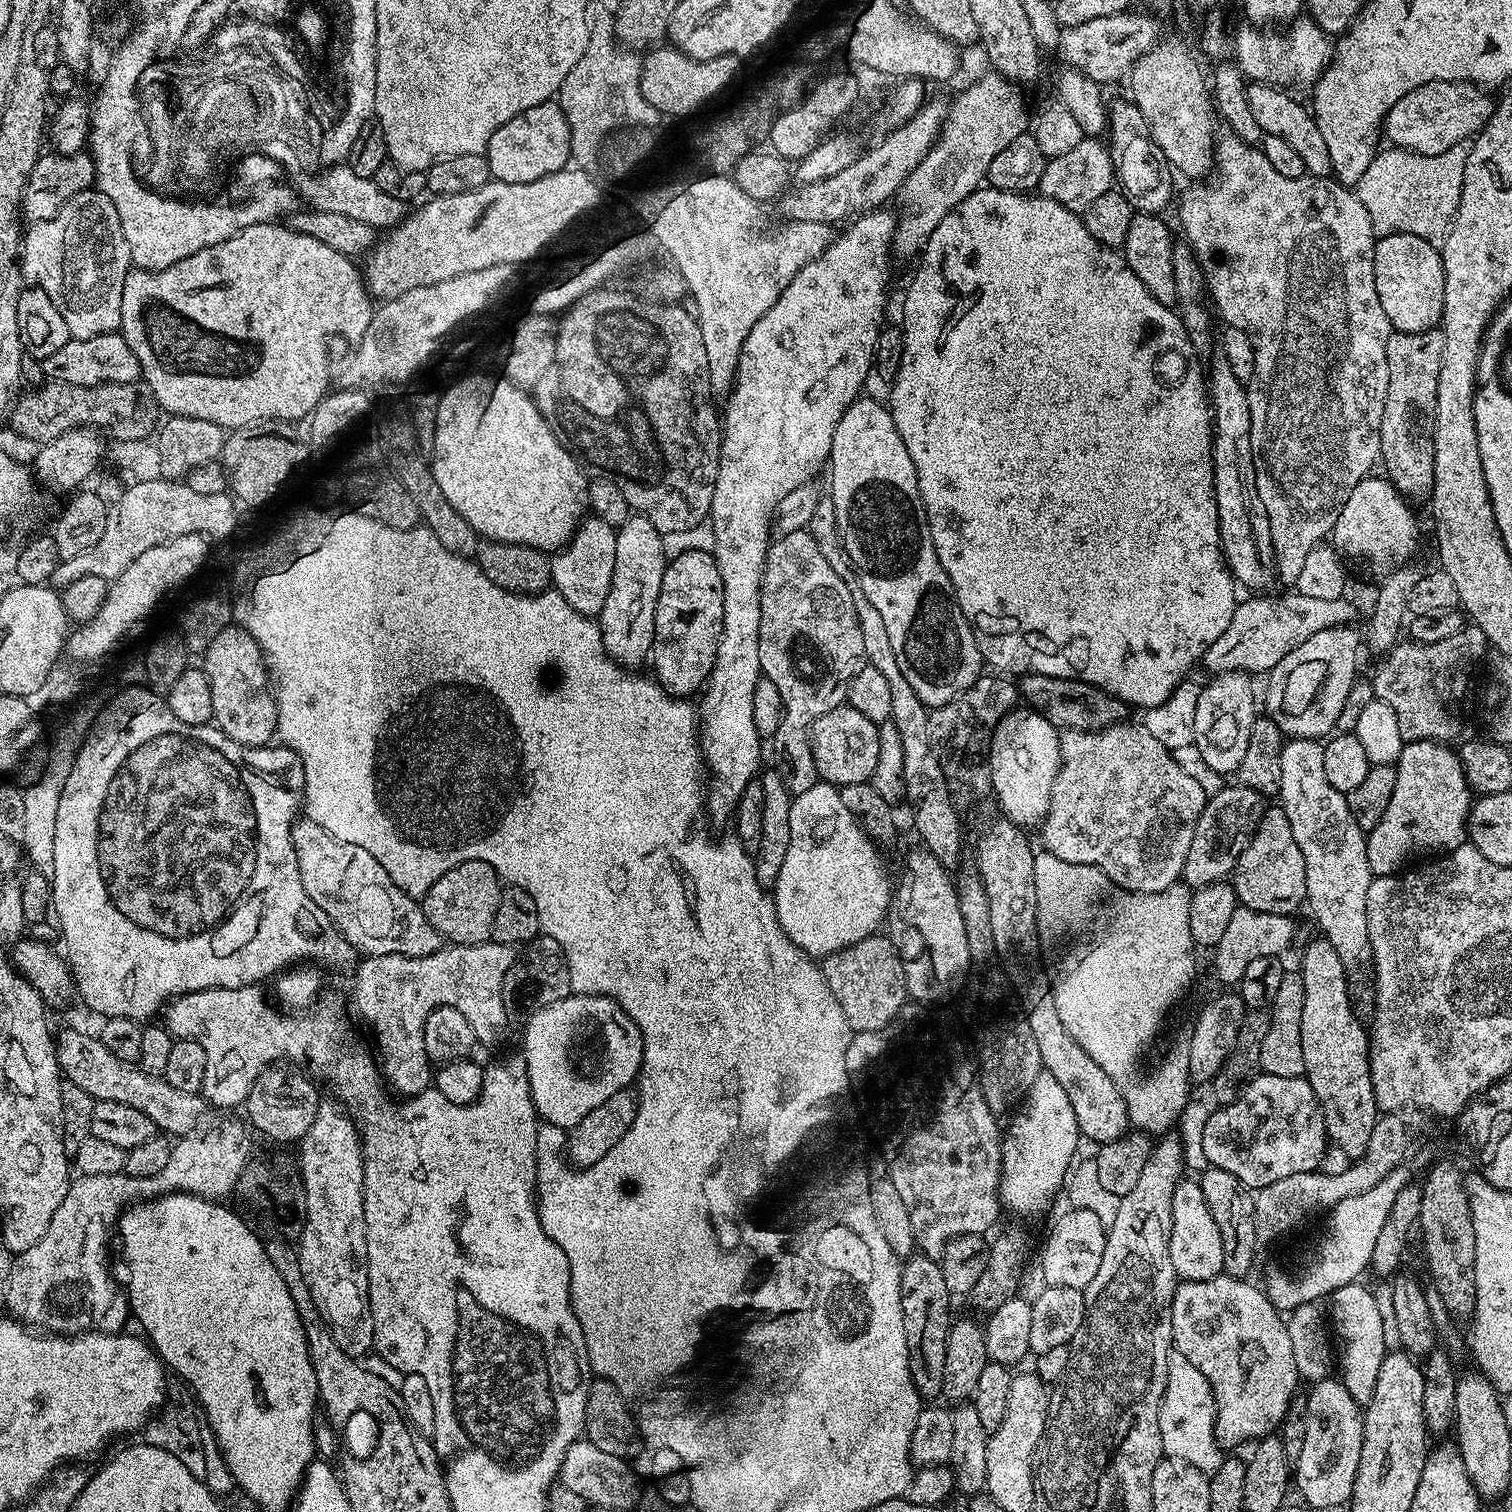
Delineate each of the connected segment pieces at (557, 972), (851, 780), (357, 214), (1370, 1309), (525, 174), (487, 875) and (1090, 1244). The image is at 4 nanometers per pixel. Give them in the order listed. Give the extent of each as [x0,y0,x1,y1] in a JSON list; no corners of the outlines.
[[502,934,573,1018],[812,706,879,788],[299,162,406,230],[1330,1282,1390,1406],[486,99,572,184],[422,862,501,944],[1040,1207,1106,1289]]

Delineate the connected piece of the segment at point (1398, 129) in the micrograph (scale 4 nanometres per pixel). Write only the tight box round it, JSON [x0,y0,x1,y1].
[1383,80,1494,156]

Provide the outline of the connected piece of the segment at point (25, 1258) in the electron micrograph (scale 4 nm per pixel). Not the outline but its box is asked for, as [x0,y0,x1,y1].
[7,1114,250,1336]

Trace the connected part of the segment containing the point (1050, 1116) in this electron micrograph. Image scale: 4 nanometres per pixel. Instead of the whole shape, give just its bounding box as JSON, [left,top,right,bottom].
[1000,1070,1082,1216]

